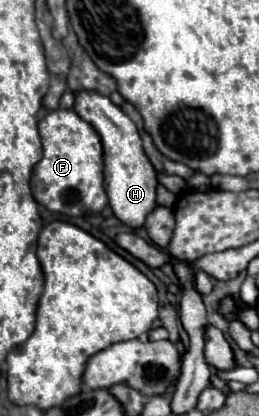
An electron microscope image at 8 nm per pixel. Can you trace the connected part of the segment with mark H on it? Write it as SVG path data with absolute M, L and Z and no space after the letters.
M76 91L74 93L74 111L80 119L90 123L94 131L100 135L102 147L104 147L104 189L110 199L110 207L114 215L130 225L130 227L142 227L146 221L146 215L156 207L156 171L152 163L148 161L142 139L138 135L136 125L128 115L122 113L118 105L114 105L106 95L96 91Z

